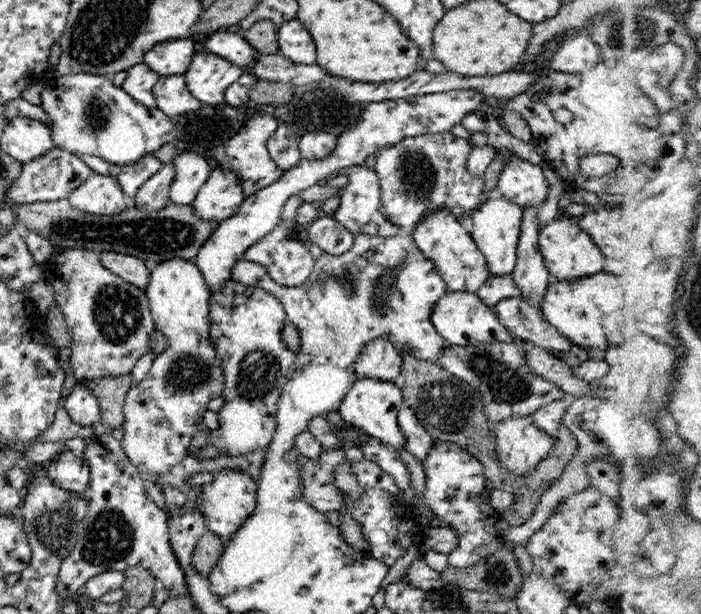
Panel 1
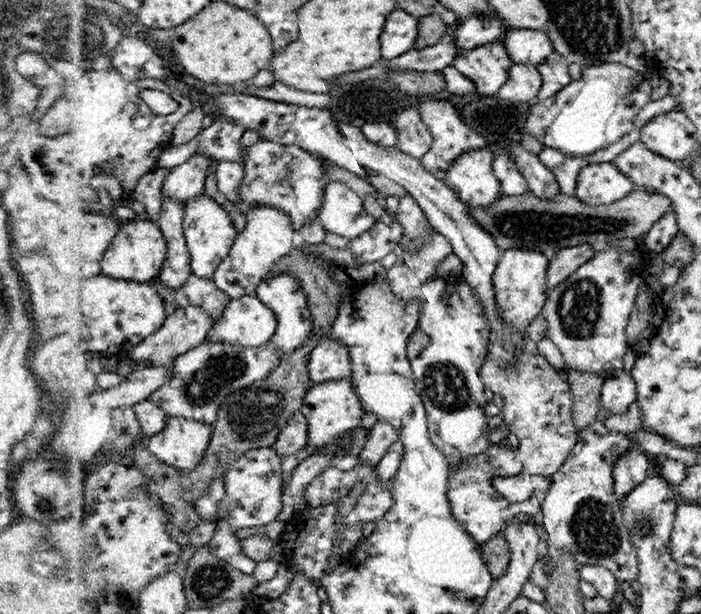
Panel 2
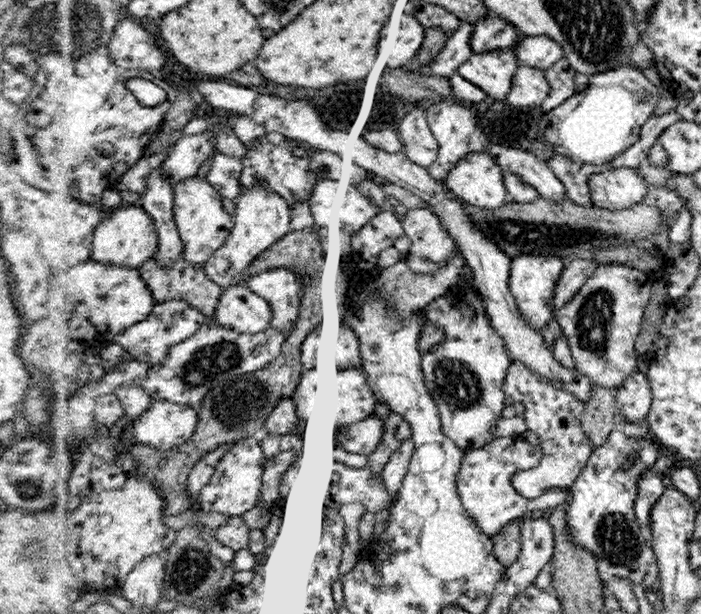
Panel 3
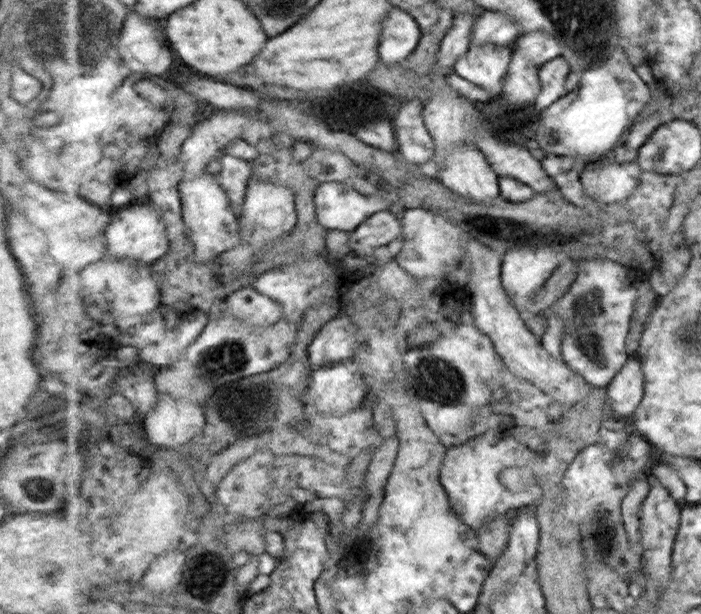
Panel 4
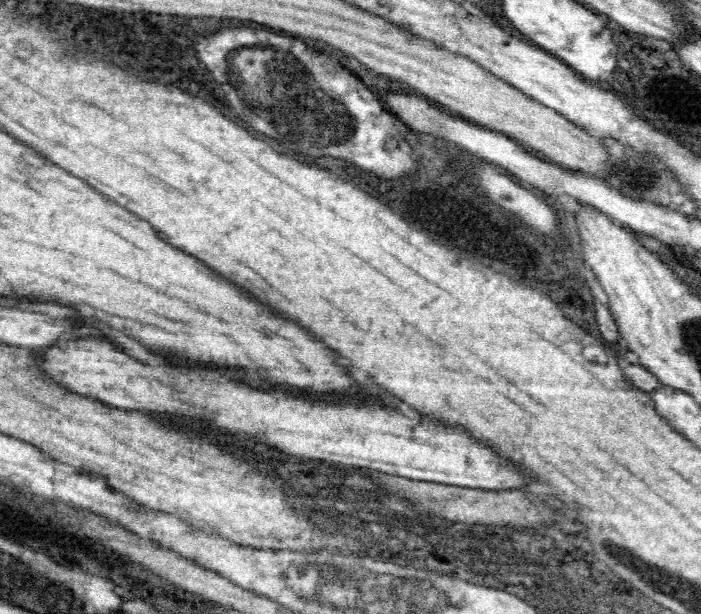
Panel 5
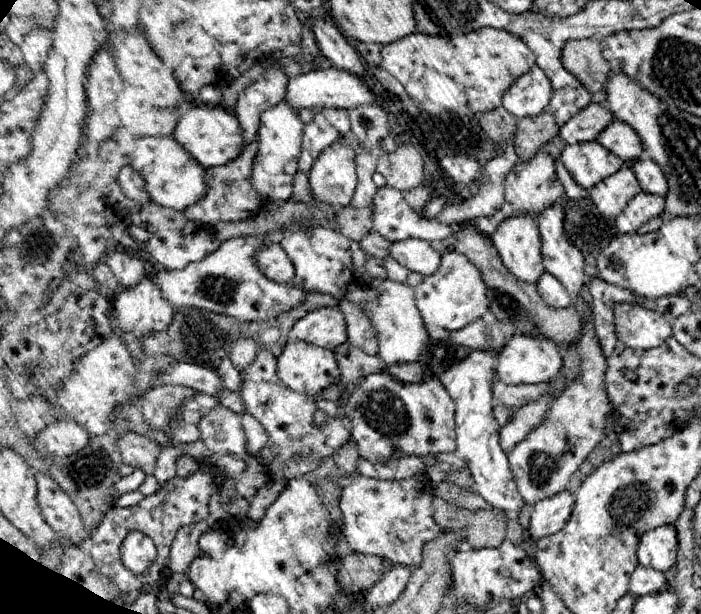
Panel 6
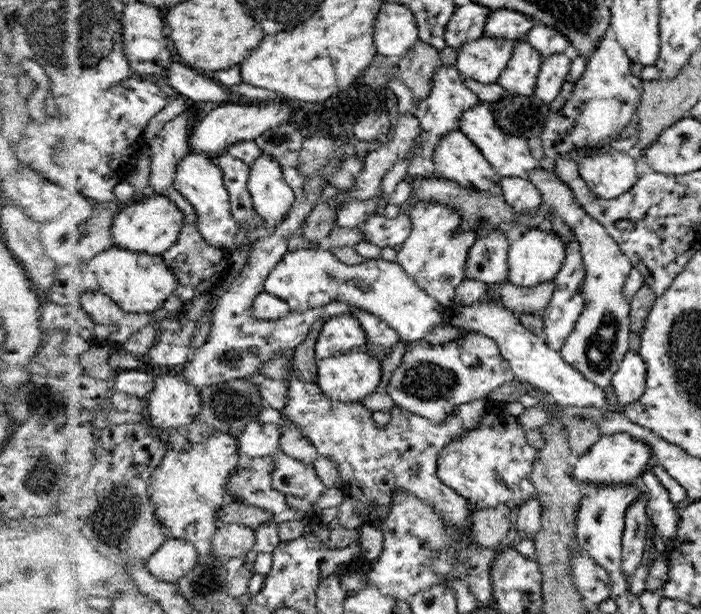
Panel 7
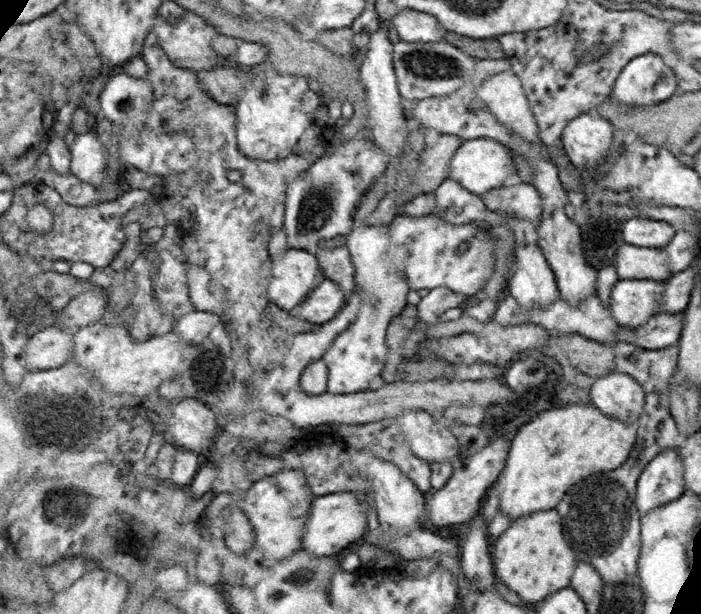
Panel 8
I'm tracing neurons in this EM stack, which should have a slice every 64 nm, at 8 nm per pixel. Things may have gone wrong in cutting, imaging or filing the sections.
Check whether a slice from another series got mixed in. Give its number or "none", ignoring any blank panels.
5

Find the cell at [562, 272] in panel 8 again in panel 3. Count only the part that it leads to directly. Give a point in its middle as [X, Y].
[531, 168]

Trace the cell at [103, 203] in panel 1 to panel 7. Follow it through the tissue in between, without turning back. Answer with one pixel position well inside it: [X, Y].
[609, 175]

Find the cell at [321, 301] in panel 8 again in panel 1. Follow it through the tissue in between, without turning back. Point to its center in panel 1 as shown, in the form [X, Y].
[377, 360]

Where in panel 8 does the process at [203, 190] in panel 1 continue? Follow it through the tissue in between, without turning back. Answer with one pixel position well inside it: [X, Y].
[533, 284]

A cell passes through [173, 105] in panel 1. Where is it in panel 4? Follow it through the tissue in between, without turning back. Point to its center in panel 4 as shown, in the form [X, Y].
[522, 84]

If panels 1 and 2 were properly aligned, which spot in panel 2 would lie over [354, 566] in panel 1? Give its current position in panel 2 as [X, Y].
[349, 574]

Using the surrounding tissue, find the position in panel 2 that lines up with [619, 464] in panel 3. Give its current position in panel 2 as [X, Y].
[603, 453]

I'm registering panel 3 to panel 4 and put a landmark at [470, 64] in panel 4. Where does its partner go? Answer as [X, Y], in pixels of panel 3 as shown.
[474, 65]

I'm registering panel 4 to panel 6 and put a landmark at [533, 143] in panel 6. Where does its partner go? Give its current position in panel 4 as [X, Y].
[425, 73]

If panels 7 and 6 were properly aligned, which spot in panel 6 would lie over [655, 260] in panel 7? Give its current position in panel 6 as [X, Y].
[637, 420]

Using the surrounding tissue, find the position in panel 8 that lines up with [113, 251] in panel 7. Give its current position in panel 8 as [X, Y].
[291, 544]

